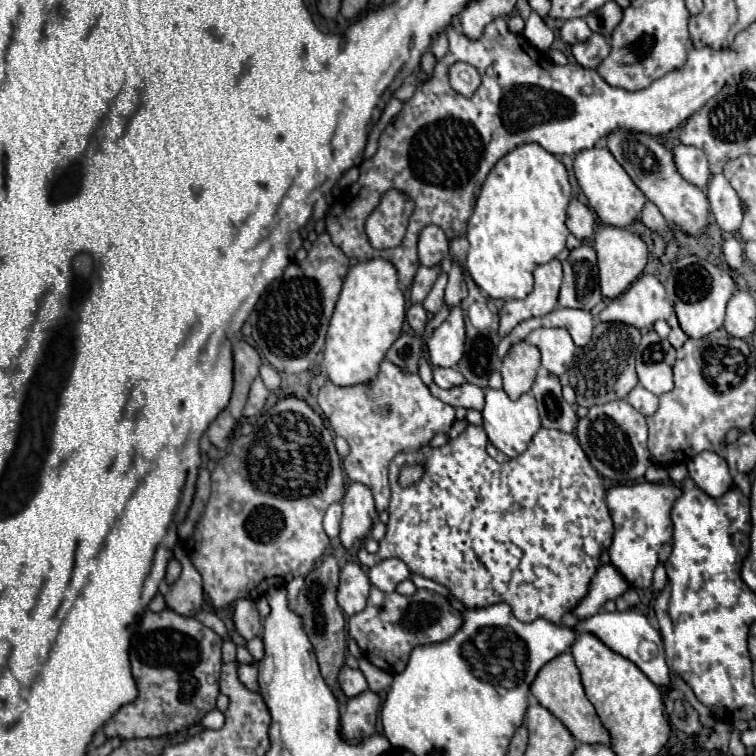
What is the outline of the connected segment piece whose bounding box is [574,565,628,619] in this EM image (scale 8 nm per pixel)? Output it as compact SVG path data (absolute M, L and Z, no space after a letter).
M602 565L594 575L594 579L590 581L588 595L574 609L574 615L578 619L586 619L598 613L608 599L620 597L626 589L628 589L628 583L624 581L624 577L612 565Z

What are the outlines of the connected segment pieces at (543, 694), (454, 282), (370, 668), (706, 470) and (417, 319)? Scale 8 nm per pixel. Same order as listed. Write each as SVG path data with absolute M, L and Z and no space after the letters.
M570 651L560 653L552 661L548 661L536 679L530 685L530 693L538 699L540 705L544 705L552 715L560 717L560 721L566 725L566 729L576 737L580 743L610 743L610 737L606 729L602 727L592 703L586 699L582 683L580 683L580 673L574 665L574 657Z
M460 259L452 261L450 273L448 273L448 285L446 285L446 295L444 295L444 303L448 305L448 309L460 305L460 301L468 295L466 291L466 283L462 277L462 269L460 269Z
M362 656L358 662L360 671L364 673L364 677L366 677L366 681L368 681L368 689L370 689L370 691L380 693L382 689L390 687L390 683L392 683L392 675L390 675L390 673L384 673L382 669L374 667L364 656Z
M702 451L694 459L690 459L688 475L710 497L720 497L720 493L726 493L732 485L728 463L724 461L724 457L712 451Z
M416 303L416 305L410 305L410 307L408 307L406 319L408 319L410 327L412 327L416 333L422 333L428 315L426 315L426 309L424 309L420 303Z

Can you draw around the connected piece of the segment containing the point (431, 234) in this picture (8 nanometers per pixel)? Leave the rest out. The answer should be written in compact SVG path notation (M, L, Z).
M426 225L420 231L418 257L420 257L420 263L426 267L438 265L440 261L448 259L448 239L438 225Z

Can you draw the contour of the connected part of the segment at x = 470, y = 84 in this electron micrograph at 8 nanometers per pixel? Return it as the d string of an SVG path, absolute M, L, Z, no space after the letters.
M454 63L450 69L448 69L448 77L450 77L450 85L454 91L470 97L478 85L480 85L480 75L474 67L468 67L464 63Z

